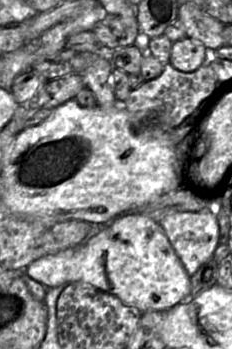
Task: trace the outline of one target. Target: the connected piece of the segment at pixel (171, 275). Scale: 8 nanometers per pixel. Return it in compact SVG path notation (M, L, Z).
M129 212L84 243L46 255L32 262L26 274L46 287L73 282L88 283L113 294L142 313L167 311L190 297L190 275L186 272L160 223Z

